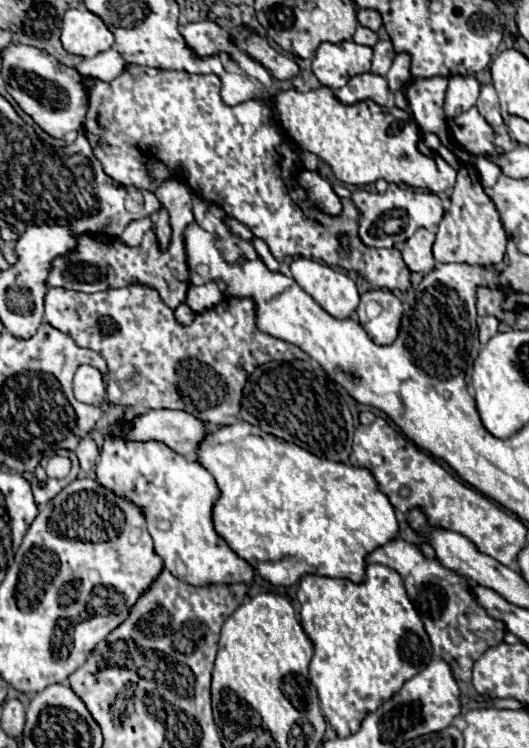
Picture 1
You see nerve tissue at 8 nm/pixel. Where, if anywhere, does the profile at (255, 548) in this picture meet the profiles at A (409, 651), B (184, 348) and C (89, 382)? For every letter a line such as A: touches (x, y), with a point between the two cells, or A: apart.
A: touches (336, 577)
B: touches (225, 425)
C: apart

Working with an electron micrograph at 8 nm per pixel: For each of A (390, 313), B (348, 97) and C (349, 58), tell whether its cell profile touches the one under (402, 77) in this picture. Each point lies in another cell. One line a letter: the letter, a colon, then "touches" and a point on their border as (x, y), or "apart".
A: apart
B: touches (387, 82)
C: apart

